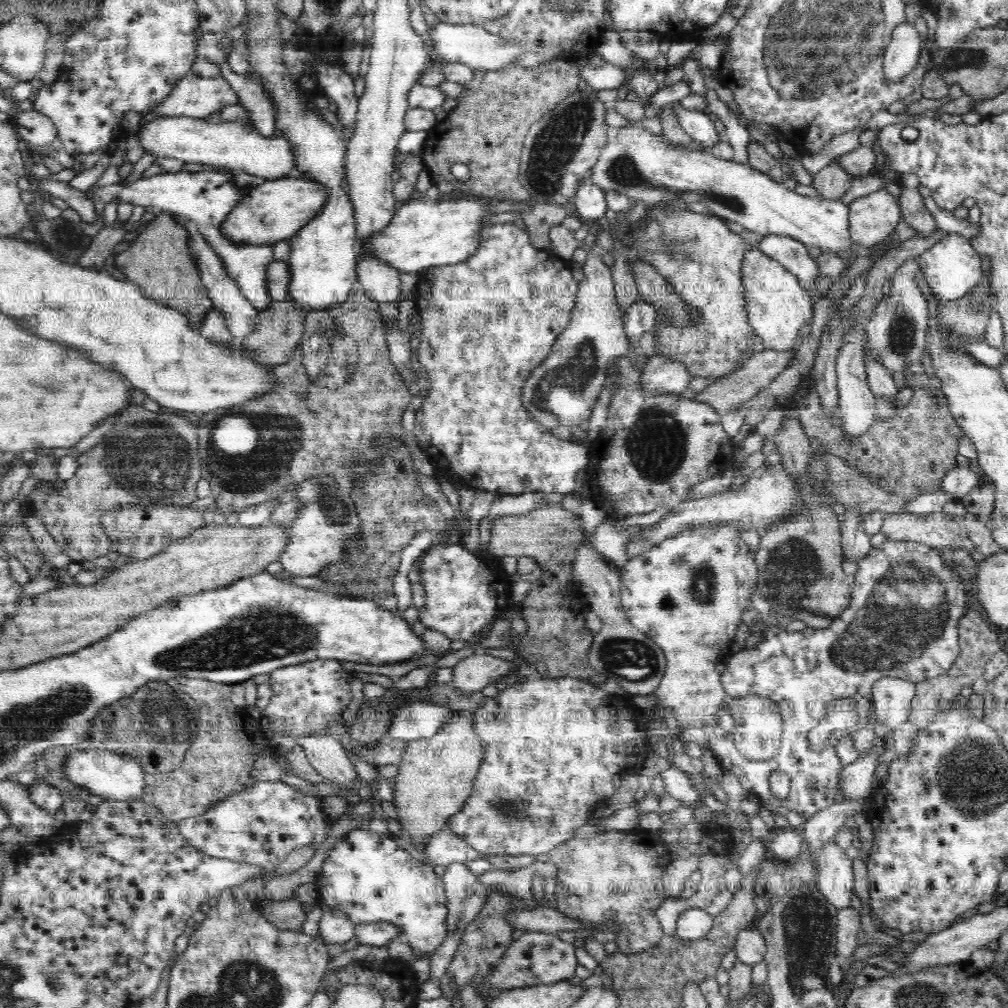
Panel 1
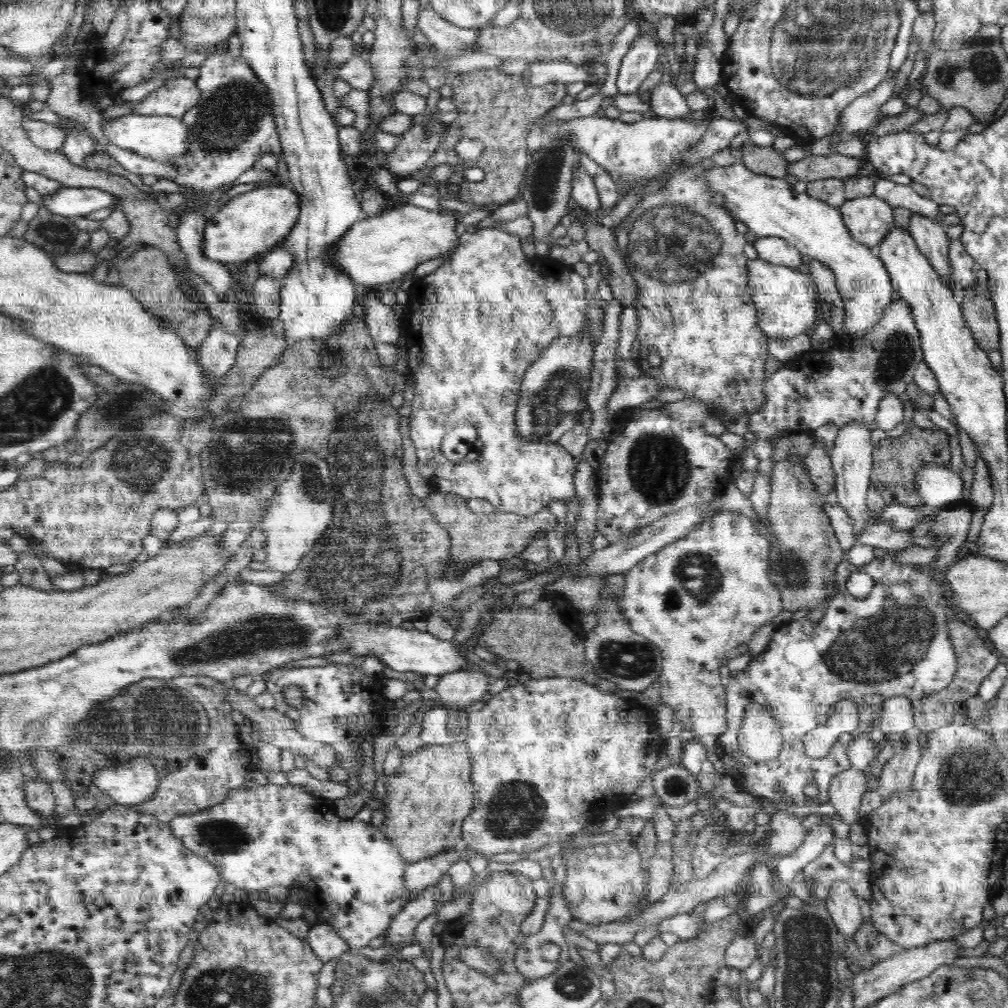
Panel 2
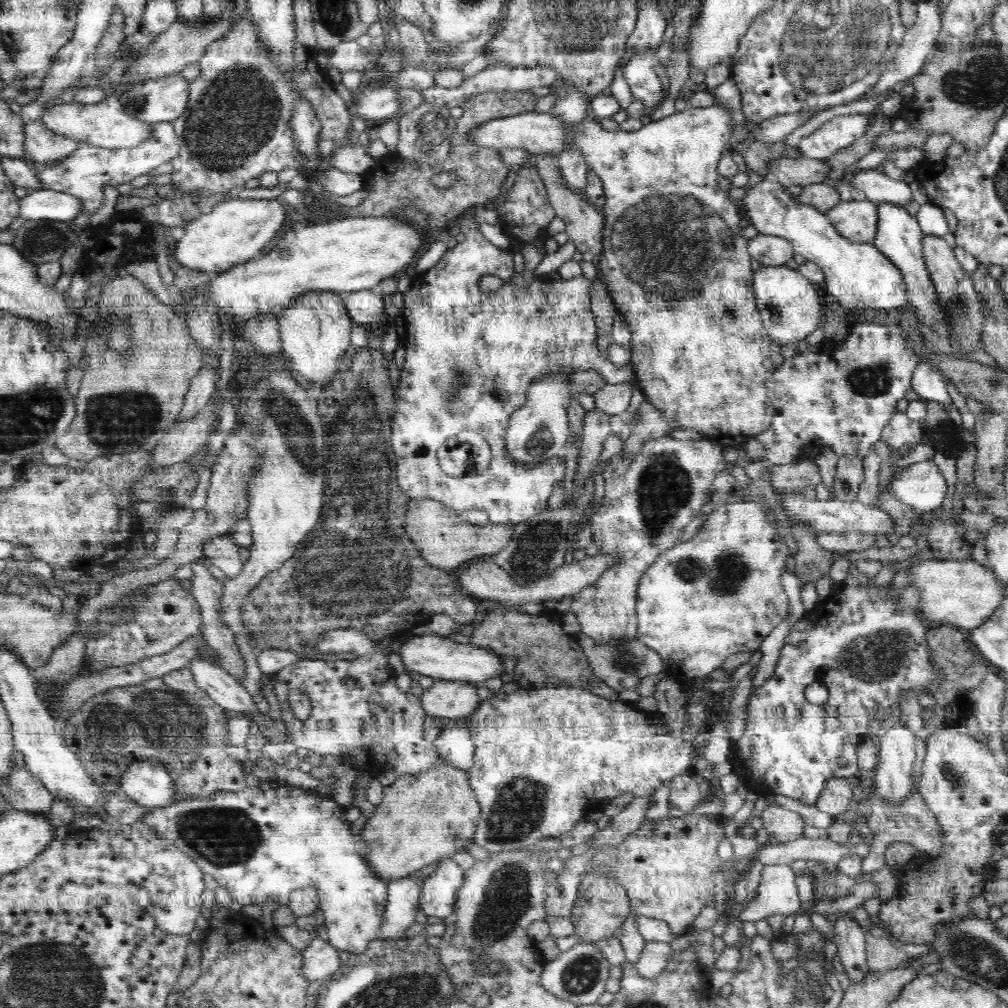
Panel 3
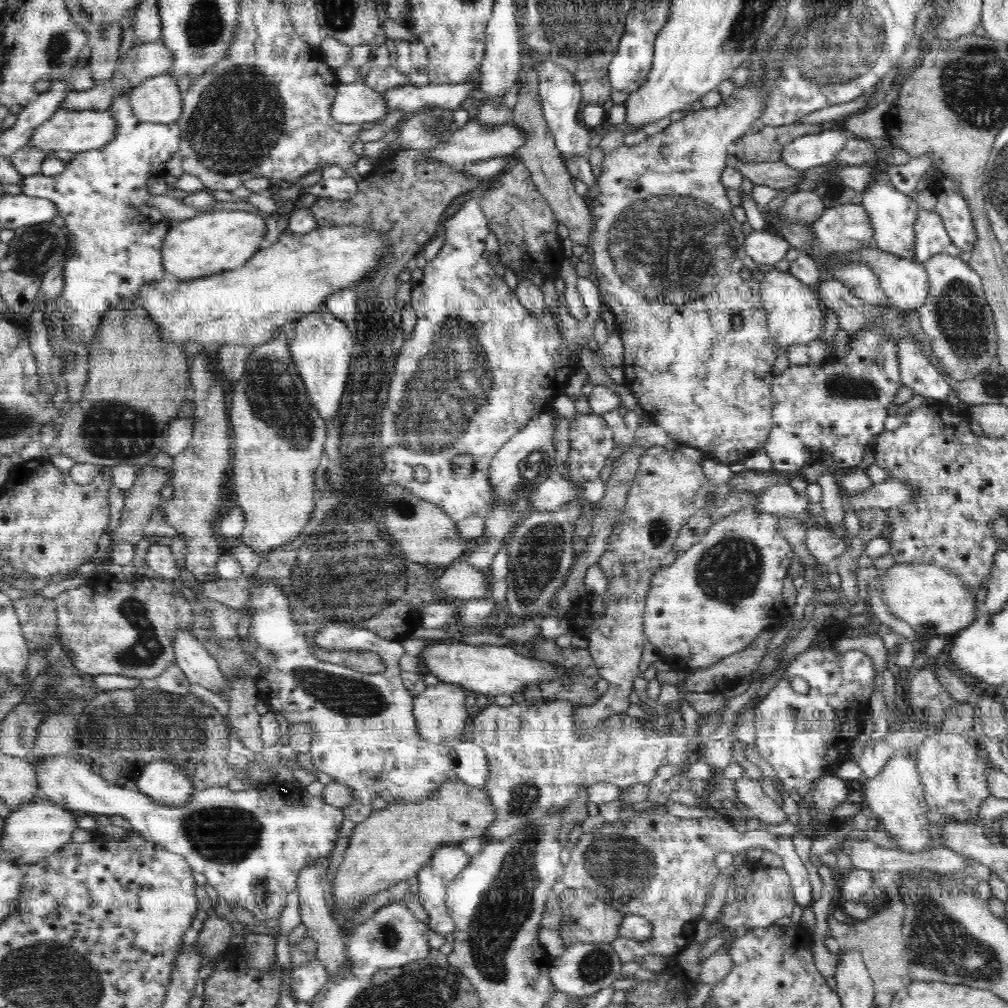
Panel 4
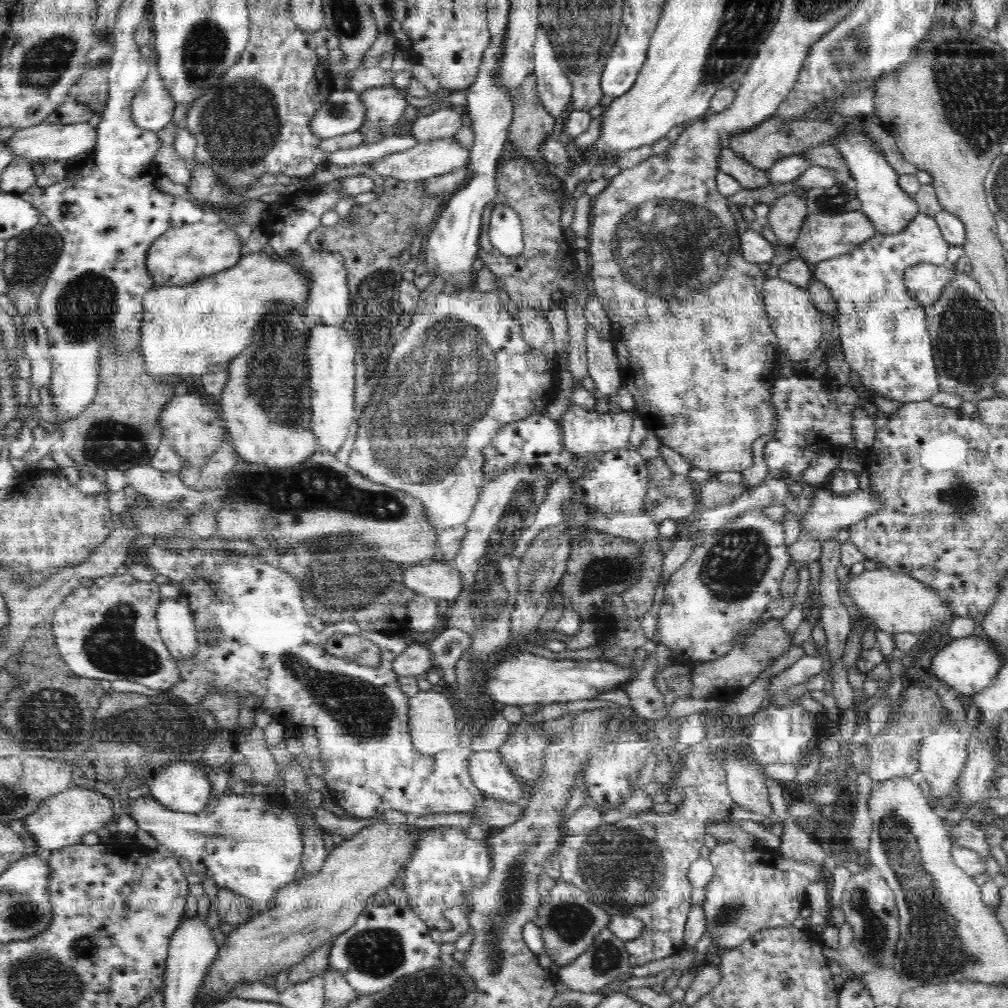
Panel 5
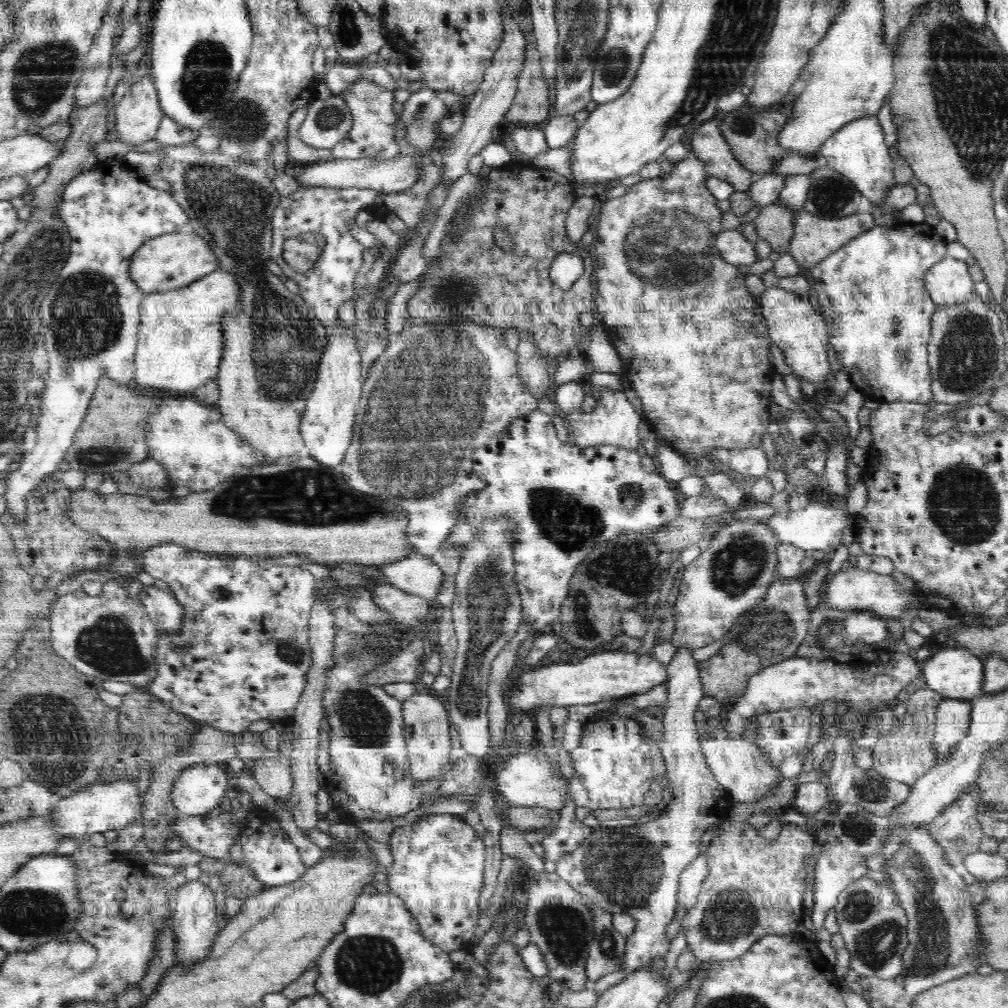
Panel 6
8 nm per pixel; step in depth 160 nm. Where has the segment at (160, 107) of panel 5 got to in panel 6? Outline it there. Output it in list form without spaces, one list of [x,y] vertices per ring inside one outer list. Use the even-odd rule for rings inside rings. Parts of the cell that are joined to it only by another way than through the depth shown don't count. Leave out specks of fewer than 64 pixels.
[[[147,74],[130,85],[115,105],[115,140],[130,146],[152,140],[164,115],[154,79],[151,74]]]

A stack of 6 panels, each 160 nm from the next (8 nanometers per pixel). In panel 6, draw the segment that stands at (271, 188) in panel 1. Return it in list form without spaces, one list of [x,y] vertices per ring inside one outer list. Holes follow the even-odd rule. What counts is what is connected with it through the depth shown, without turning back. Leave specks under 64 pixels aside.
[[[180,230],[144,242],[131,258],[129,275],[131,281],[147,295],[186,286],[215,271],[218,264],[214,249],[204,239],[194,232]]]

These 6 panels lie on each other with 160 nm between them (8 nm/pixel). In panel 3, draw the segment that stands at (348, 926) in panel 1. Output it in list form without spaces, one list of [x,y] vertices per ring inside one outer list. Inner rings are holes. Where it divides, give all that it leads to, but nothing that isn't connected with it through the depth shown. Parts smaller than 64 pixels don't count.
[[[313,938],[310,946],[303,950],[303,975],[308,982],[314,980],[328,980],[339,969],[343,969],[339,950],[334,948],[328,940]]]

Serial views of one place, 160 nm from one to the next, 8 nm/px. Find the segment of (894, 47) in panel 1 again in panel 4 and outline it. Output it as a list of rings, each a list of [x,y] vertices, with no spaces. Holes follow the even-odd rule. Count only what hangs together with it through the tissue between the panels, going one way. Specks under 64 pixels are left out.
[[[838,124],[828,125],[820,134],[806,134],[787,144],[783,148],[781,162],[800,171],[832,163],[834,155],[850,138],[854,136]]]

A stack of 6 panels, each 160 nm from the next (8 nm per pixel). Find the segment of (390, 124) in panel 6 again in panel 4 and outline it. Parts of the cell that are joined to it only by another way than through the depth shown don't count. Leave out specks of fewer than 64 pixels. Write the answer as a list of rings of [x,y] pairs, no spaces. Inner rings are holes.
[[[476,78],[453,85],[428,83],[416,86],[408,83],[383,93],[385,114],[390,114],[392,110],[403,110],[403,112],[406,112],[406,116],[408,116],[430,106],[454,111],[476,89],[479,90],[479,81]]]

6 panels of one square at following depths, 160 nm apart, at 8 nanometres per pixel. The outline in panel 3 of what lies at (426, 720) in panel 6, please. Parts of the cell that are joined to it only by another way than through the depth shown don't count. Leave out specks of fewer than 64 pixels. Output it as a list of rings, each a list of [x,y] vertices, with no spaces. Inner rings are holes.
[[[435,681],[420,698],[424,713],[443,719],[444,725],[467,720],[481,703],[477,687],[461,681]]]

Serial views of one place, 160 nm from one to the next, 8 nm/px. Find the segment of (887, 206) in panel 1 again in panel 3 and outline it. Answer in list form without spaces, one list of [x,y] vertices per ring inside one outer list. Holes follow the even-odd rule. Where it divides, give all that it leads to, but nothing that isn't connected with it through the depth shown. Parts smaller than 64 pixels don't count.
[[[870,200],[841,201],[827,213],[838,235],[850,243],[872,244],[878,230],[878,204]]]

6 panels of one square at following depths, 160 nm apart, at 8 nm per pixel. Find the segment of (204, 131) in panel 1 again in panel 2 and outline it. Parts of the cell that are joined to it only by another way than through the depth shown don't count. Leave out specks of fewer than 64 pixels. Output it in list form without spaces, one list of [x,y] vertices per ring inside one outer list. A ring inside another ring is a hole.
[[[128,114],[128,116],[116,117],[115,119],[103,118],[101,128],[106,140],[109,140],[110,143],[161,163],[172,164],[173,158],[182,158],[187,153],[188,129],[180,117]]]

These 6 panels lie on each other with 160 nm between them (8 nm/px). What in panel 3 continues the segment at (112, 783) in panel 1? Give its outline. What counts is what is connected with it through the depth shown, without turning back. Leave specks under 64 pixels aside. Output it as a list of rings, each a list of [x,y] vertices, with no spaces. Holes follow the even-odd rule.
[[[156,760],[130,764],[119,783],[129,800],[150,810],[170,806],[175,801],[175,780],[164,764]]]

